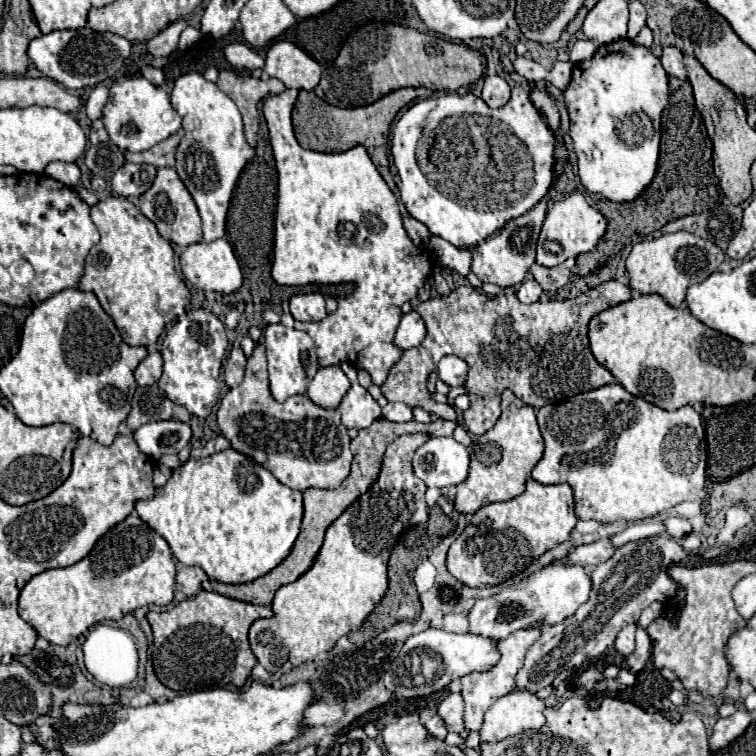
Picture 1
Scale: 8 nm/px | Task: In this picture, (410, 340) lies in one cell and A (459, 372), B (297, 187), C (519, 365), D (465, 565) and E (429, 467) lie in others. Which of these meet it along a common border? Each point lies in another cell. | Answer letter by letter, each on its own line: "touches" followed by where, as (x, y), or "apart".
A: apart
B: touches (395, 333)
C: touches (425, 329)
D: apart
E: apart

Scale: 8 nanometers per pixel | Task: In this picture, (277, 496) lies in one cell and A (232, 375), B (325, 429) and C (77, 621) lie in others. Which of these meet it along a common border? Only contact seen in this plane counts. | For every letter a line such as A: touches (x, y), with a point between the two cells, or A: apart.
A: apart
B: touches (266, 468)
C: touches (157, 534)

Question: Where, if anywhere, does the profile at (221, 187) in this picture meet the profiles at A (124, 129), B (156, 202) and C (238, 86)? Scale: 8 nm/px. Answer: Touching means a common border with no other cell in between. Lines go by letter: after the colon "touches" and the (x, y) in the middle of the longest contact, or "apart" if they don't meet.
A: touches (176, 111)
B: touches (192, 199)
C: touches (239, 112)

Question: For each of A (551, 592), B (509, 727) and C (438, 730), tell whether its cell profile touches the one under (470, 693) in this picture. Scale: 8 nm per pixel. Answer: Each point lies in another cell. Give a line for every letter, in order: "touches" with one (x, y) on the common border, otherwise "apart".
A: touches (522, 628)
B: touches (491, 706)
C: apart

